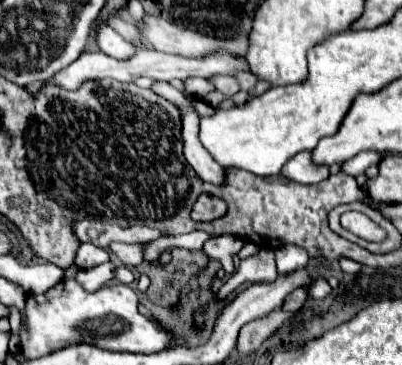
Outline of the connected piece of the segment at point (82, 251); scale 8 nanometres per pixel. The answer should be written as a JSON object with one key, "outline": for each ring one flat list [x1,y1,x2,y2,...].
{"outline":[[81,243,77,249,77,255,75,255,75,265,79,269,91,269,105,261,109,261,109,253,105,249,91,245,91,243]]}

